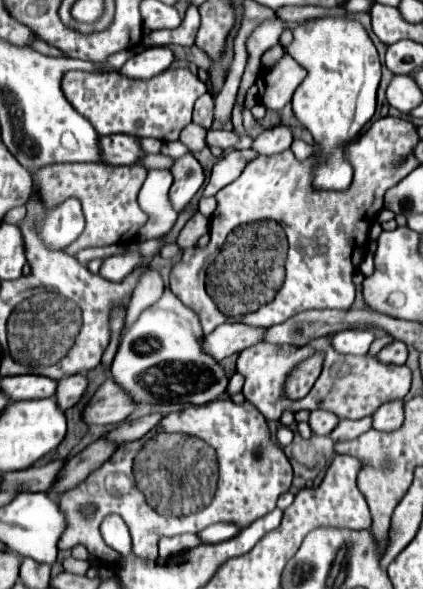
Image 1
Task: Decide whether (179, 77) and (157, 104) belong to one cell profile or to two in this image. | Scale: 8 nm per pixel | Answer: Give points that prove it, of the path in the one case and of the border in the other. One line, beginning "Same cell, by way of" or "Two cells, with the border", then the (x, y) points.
Same cell, by way of (175, 96)

